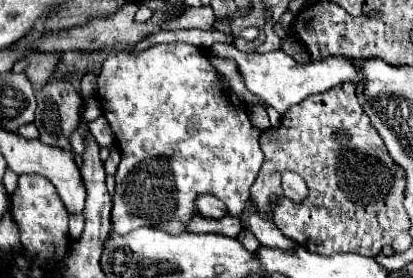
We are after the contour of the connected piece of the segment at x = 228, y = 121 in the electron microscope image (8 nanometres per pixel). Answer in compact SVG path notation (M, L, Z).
M168 43L168 45L152 45L140 53L110 51L108 59L102 63L96 91L98 91L98 99L102 105L102 113L110 121L110 127L112 127L116 141L118 141L118 147L122 151L122 161L120 161L118 171L116 171L116 195L114 195L114 207L112 207L112 227L116 233L124 235L124 233L130 233L132 229L138 229L142 225L150 225L150 227L162 229L166 233L186 233L186 223L196 215L196 205L194 205L196 195L204 195L204 193L216 195L218 199L222 199L232 215L240 215L244 211L244 205L250 199L250 187L260 171L262 161L264 161L264 153L262 153L260 143L258 143L260 129L256 129L250 123L244 101L240 101L234 95L234 91L228 87L228 79L214 69L214 65L208 61L206 53L200 47L194 47L188 43Z

